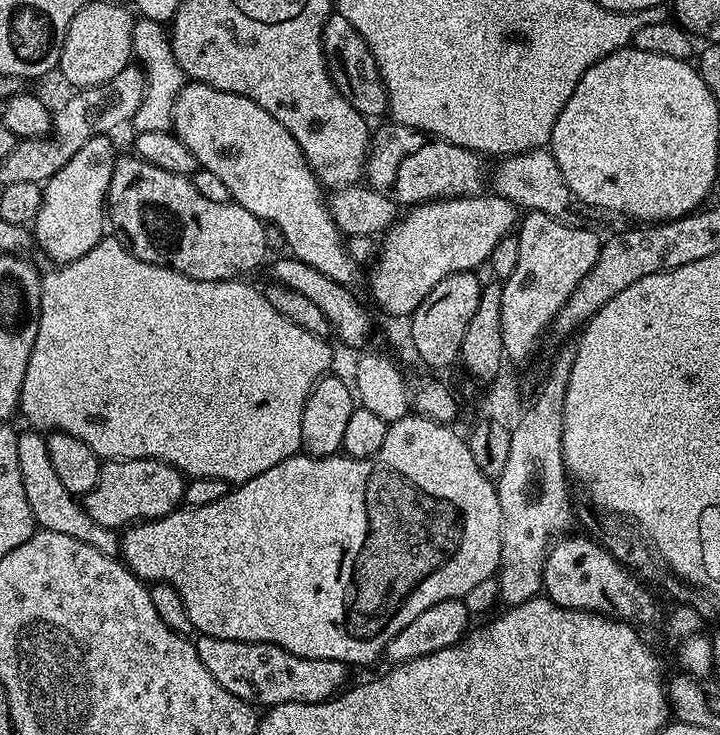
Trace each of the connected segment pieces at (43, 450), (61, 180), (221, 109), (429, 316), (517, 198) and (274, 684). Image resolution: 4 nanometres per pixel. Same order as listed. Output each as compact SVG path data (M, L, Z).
M40 430L20 432L18 438L18 462L22 469L22 486L26 489L26 498L30 501L30 510L34 510L37 525L45 532L54 534L70 534L70 538L78 538L78 542L86 542L107 556L119 557L121 537L117 529L102 526L102 522L94 522L79 499L74 498L62 486L58 474L54 474L54 465L50 463L48 436Z
M111 135L90 138L90 142L86 142L86 146L82 146L82 150L78 150L78 154L74 154L74 158L70 158L70 162L66 162L66 166L57 170L54 178L50 178L42 186L41 209L38 210L34 221L34 227L36 227L34 240L38 248L40 244L41 250L53 260L51 262L53 265L59 266L74 262L90 254L90 250L94 250L94 246L98 246L98 242L105 239L104 220L106 224L108 187L110 178L114 178L114 166L118 159L116 144L112 139Z
M188 82L172 106L171 131L184 141L199 167L210 170L230 189L235 203L284 235L291 255L314 266L326 278L334 278L334 282L355 285L358 263L348 253L346 237L334 222L304 151L278 118L250 98Z
M475 271L455 272L442 278L442 282L438 282L438 286L434 286L434 290L430 290L426 298L422 298L410 317L410 343L418 350L421 364L437 370L436 368L444 368L447 364L457 363L466 328L477 313L480 289Z
M534 148L517 156L503 157L497 164L500 165L490 172L491 191L515 204L517 209L550 214L550 218L558 218L575 228L592 228L602 217L601 209L582 202L573 194L570 186L566 186L566 178L562 178L562 170L558 170L558 162L551 151Z
M203 634L197 635L194 643L198 658L202 658L202 666L206 666L206 670L210 670L214 678L218 678L218 686L230 690L230 694L242 698L247 704L259 706L264 710L274 704L321 704L324 700L331 700L345 687L344 679L350 672L349 665L337 660L302 658L273 644L227 640Z

